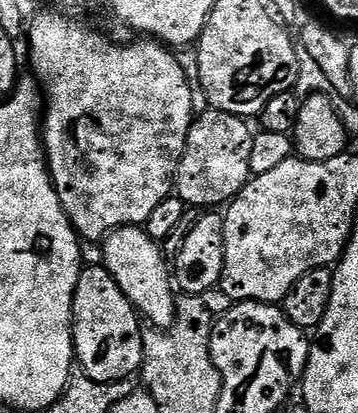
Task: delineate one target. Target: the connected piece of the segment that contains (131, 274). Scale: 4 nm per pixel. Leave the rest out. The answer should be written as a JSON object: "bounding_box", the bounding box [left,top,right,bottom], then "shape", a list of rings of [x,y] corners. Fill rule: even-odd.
{"bounding_box":[101,226,177,328],"shape":[[[122,226],[112,230],[102,239],[101,246],[103,246],[102,265],[106,266],[107,271],[117,280],[117,284],[135,309],[146,321],[148,318],[152,322],[150,324],[152,327],[169,328],[177,317],[177,290],[173,285],[173,270],[169,265],[169,258],[164,254],[164,247],[147,235],[143,226]]]}

